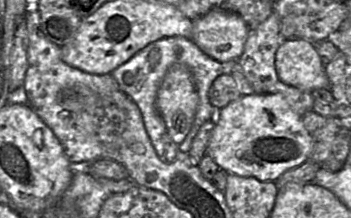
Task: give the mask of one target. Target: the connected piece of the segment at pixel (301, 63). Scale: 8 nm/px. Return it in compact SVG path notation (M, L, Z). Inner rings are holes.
M306 39L284 40L276 51L275 69L284 83L305 91L330 85L315 44Z

